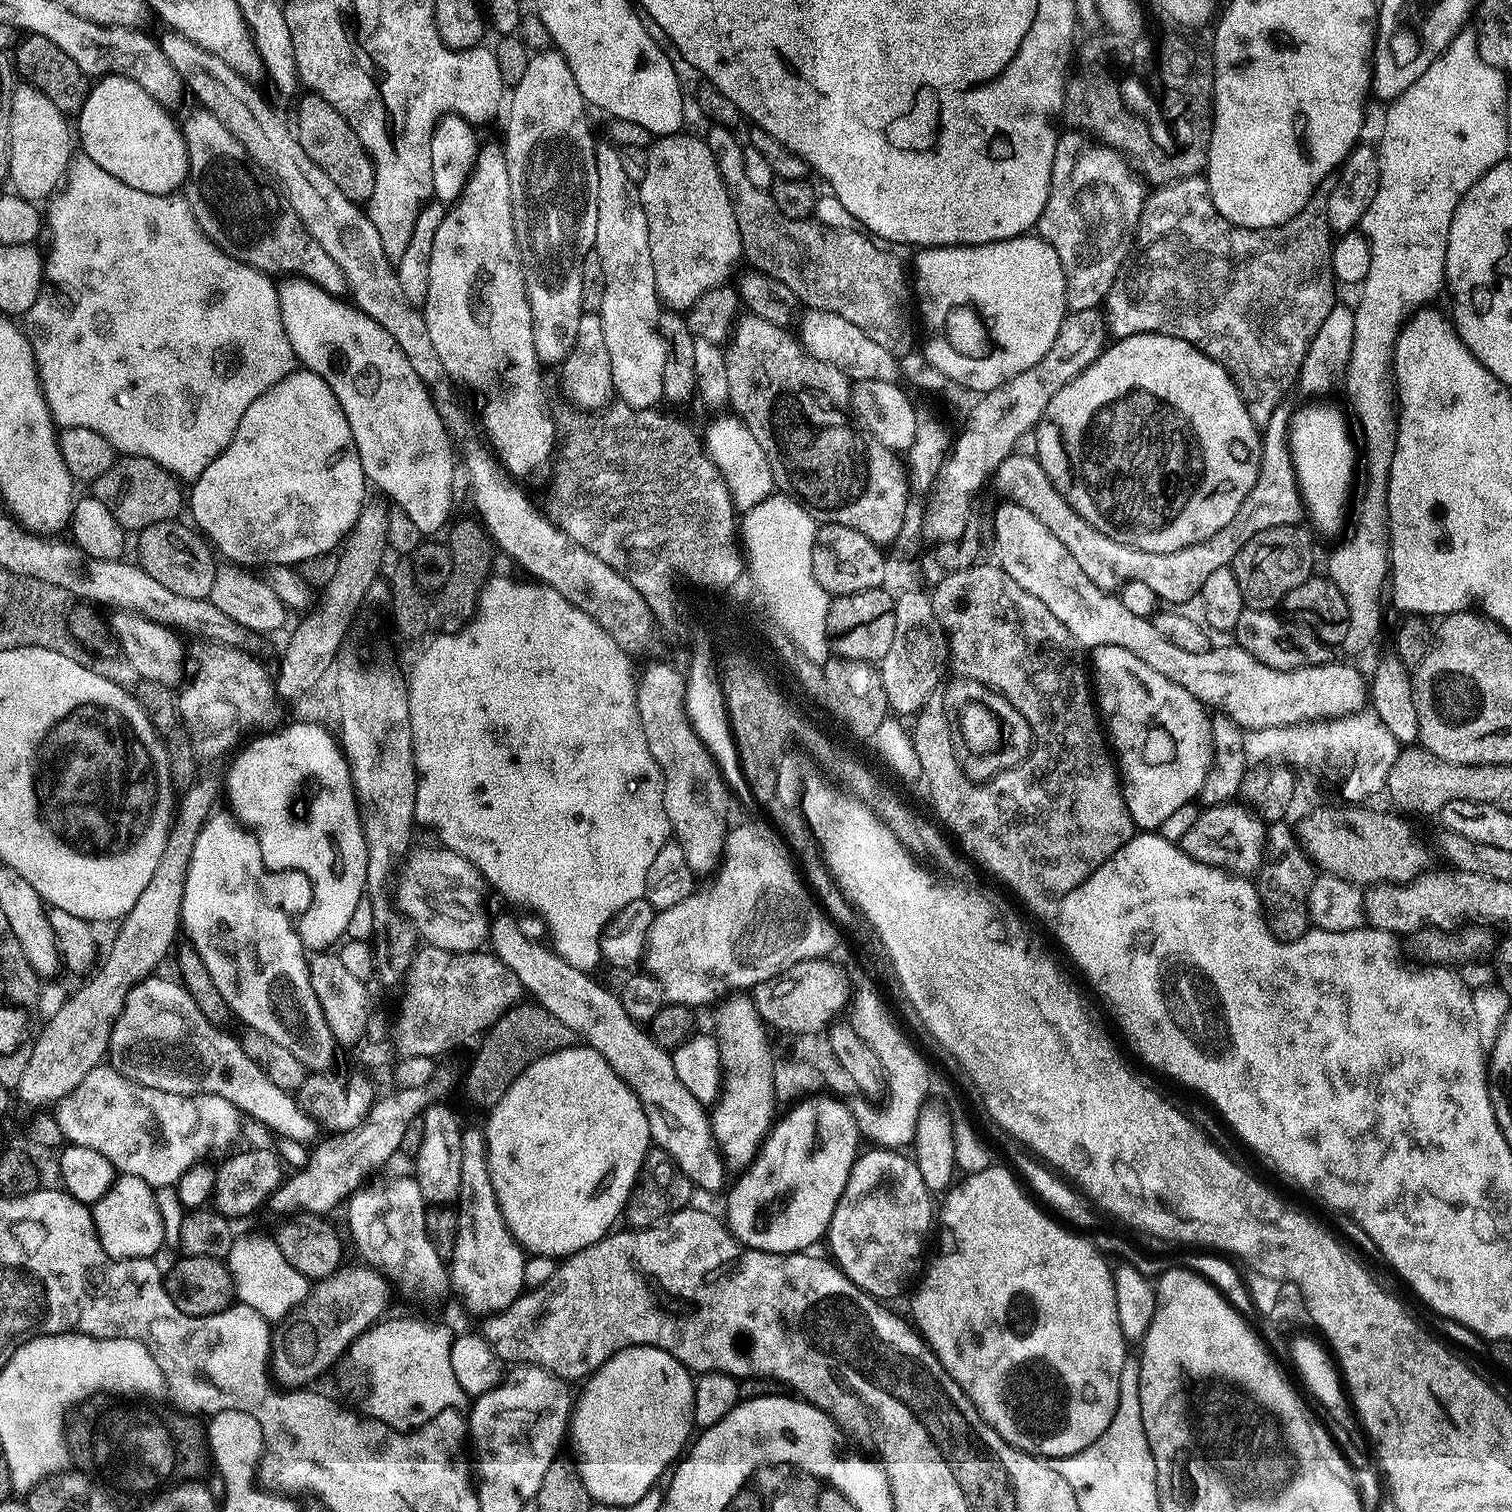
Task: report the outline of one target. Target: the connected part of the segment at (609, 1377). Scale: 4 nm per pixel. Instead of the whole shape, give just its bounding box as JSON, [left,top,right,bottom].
[570,1344,693,1505]

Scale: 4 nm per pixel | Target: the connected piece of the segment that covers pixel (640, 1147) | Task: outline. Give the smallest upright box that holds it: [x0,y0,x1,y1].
[486,1046,652,1258]

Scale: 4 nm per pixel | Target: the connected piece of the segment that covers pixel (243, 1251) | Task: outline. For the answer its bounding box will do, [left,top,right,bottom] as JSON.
[226,1235,310,1322]

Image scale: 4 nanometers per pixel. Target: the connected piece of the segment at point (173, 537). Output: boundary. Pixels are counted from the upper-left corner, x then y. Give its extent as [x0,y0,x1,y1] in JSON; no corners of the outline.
[136,519,218,600]

